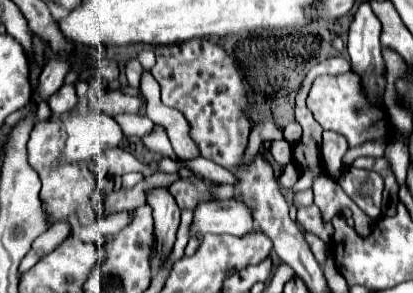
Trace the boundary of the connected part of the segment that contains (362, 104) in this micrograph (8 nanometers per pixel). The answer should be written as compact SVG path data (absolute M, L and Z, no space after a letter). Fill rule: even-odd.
M343 73L343 75L323 75L317 77L309 99L307 99L307 107L313 111L315 119L319 121L319 125L323 129L335 131L339 135L343 135L349 143L349 147L357 147L363 145L367 141L381 141L387 137L389 131L389 119L387 113L381 107L375 107L367 101L367 97L363 97L363 87L359 85L359 75Z

